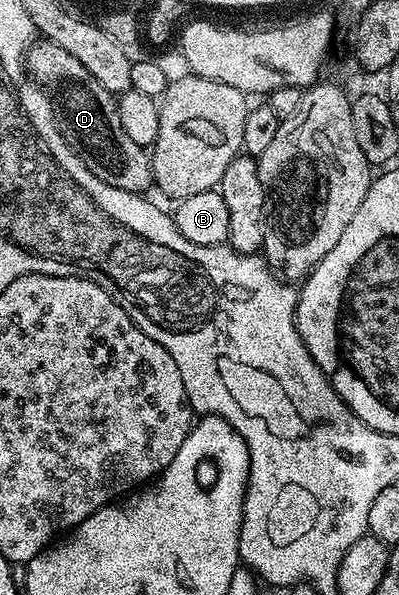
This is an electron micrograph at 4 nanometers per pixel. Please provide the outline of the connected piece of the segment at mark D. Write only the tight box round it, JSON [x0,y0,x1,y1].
[27,39,153,193]

